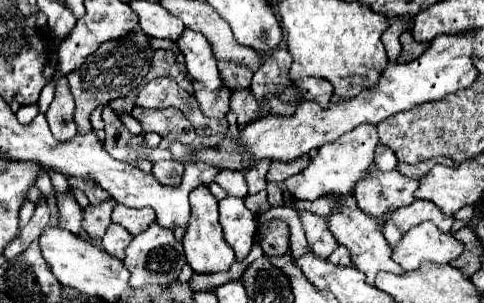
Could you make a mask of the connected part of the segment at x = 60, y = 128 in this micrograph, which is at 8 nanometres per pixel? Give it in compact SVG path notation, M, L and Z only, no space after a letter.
M60 78L58 82L60 84L56 86L56 96L46 112L46 118L48 118L52 134L58 140L72 140L78 132L74 124L74 100L72 100L66 78Z

